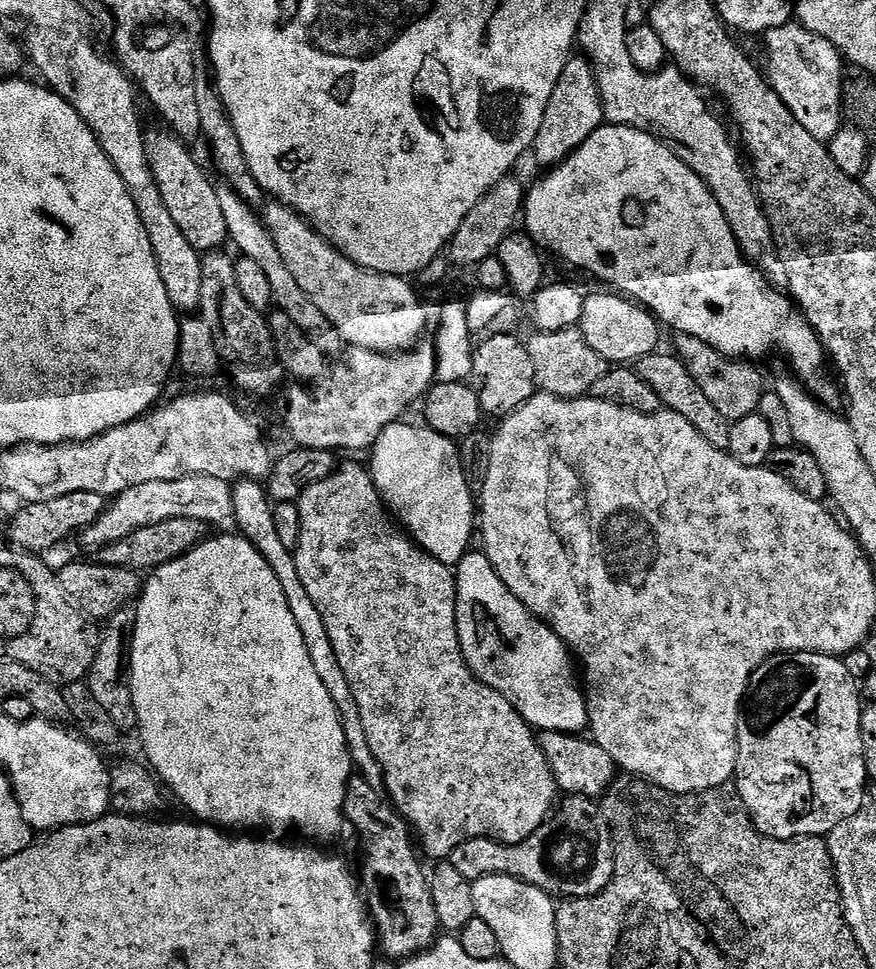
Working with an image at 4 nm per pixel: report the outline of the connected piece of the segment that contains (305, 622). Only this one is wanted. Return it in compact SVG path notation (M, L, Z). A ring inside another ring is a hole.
M238 480L232 484L234 510L232 520L237 524L239 535L246 537L266 558L266 566L274 570L274 578L278 578L278 586L282 586L282 594L286 594L286 606L290 606L290 614L294 614L294 622L298 630L302 630L302 642L306 642L306 654L310 654L310 662L314 662L314 670L318 678L322 678L322 686L326 686L334 706L338 706L338 714L342 718L342 730L346 734L348 753L355 771L363 776L370 786L384 788L382 766L378 766L378 758L374 758L374 750L370 750L370 741L366 739L366 730L362 727L362 710L358 710L358 701L354 699L354 690L350 690L350 682L346 682L346 674L342 674L342 666L338 666L338 654L334 654L334 645L330 643L330 634L326 634L326 622L322 622L322 614L318 614L318 606L302 586L302 578L298 578L298 566L291 547L284 545L280 537L280 528L276 525L276 516L272 513L273 501L270 499L265 485L258 480Z

